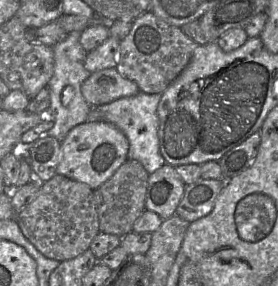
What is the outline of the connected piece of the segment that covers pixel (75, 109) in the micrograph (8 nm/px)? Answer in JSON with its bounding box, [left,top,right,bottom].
[44,31,92,142]

